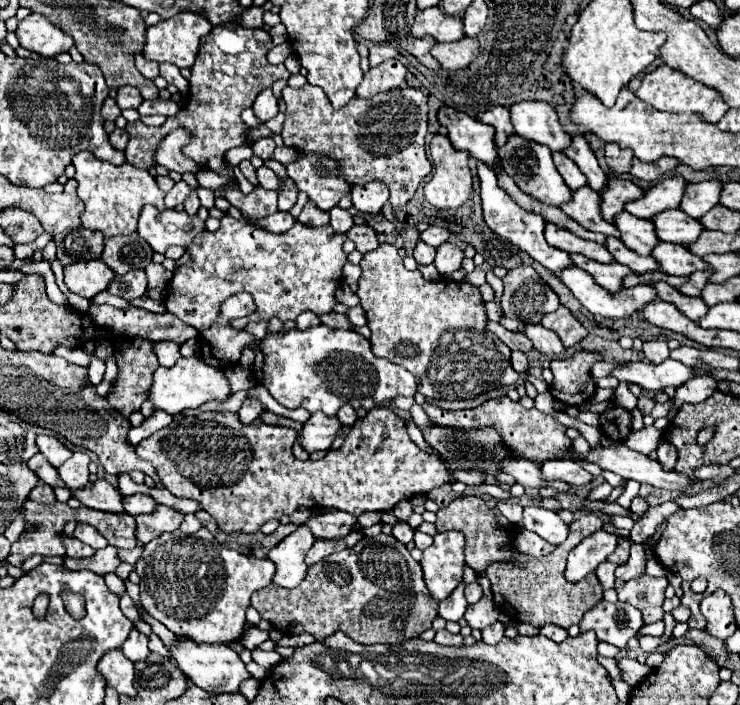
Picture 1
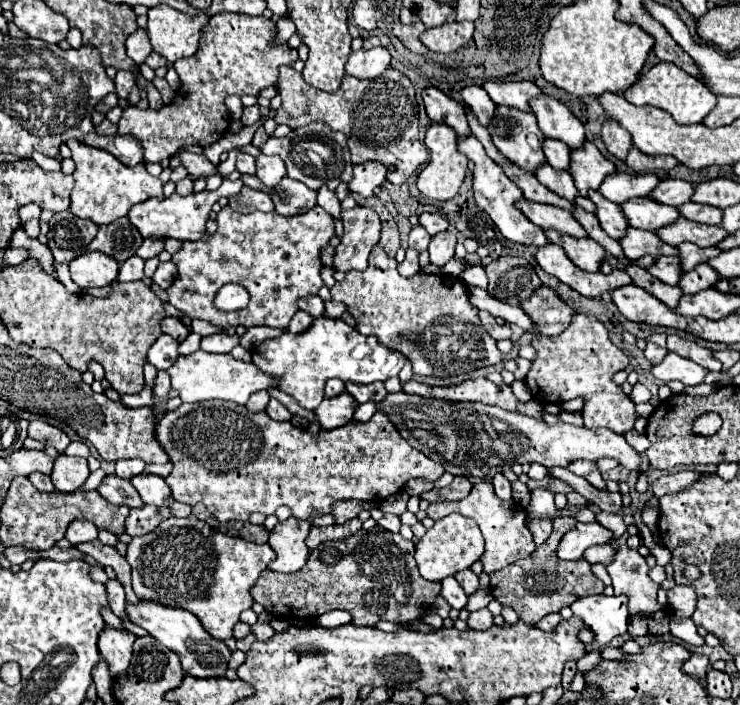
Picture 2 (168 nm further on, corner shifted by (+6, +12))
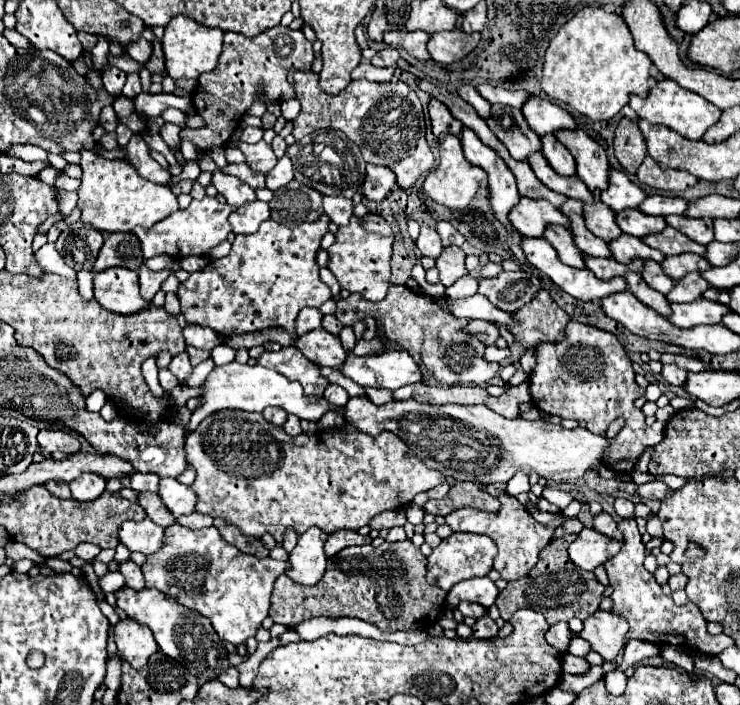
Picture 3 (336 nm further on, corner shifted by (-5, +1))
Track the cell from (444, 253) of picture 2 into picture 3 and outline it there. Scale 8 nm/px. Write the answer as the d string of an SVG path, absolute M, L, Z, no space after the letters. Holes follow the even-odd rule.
M445 247L443 253L437 259L437 269L441 273L441 283L445 287L453 285L459 277L463 277L467 273L465 269L465 253L461 247Z

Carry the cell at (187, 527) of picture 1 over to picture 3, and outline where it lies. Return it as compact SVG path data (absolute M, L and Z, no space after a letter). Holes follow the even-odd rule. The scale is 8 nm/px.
M191 513L191 515L183 515L183 517L177 517L177 523L187 527L187 529L201 529L201 527L209 527L213 525L213 517L209 515L201 515L201 513Z

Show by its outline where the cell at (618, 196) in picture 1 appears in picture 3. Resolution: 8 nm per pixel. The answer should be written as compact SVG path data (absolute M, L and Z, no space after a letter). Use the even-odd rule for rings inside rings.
M557 131L555 137L571 151L577 163L577 177L587 185L589 191L605 191L609 161L605 149L595 143L585 131Z

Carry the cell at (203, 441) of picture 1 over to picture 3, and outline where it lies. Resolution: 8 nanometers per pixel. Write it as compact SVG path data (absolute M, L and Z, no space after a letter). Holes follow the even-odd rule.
M217 411L203 419L199 427L185 437L185 457L189 467L197 471L197 479L191 485L197 495L197 513L221 517L239 527L243 535L257 539L263 533L271 533L277 543L283 541L285 527L295 527L299 533L305 533L313 525L325 533L359 529L377 513L405 507L417 493L445 483L445 475L427 469L395 433L383 431L377 437L371 437L347 425L341 431L289 437L283 427L265 421L261 413L247 411Z

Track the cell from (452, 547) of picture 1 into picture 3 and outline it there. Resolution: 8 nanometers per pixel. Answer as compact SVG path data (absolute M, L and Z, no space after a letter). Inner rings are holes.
M451 533L447 539L443 539L427 557L427 581L431 585L441 587L443 591L449 591L455 583L463 579L473 577L485 577L493 569L495 559L495 541L485 535L477 533Z

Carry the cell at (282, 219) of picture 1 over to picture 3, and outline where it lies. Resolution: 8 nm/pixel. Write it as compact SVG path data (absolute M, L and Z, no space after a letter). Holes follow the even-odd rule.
M263 201L245 203L245 207L237 207L231 213L231 225L235 233L255 233L259 225L271 217L271 209Z

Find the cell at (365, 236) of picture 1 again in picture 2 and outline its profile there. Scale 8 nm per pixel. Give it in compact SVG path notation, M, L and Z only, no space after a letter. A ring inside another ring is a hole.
M356 206L342 210L344 234L340 244L334 248L334 270L366 270L368 256L380 240L380 218L372 208Z

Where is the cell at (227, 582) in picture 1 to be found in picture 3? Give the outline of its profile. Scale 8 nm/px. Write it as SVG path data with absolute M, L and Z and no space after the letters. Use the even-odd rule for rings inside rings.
M179 523L165 527L163 549L157 555L149 555L145 561L145 567L141 565L141 571L145 575L145 583L149 589L159 589L159 591L163 591L163 595L167 595L169 599L175 599L179 605L207 617L211 621L213 629L217 631L217 635L223 641L229 641L233 645L245 643L261 627L263 619L269 613L269 597L273 591L273 583L287 569L289 569L289 561L275 561L271 557L259 559L259 557L241 553L237 547L223 541L215 527L191 531Z

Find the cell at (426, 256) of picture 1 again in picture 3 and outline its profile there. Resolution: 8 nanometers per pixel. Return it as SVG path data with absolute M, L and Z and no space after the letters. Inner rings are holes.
M421 227L421 233L419 233L415 243L417 243L421 255L425 255L425 257L437 259L441 255L441 251L443 251L441 239L439 239L439 235L437 235L437 231L433 227Z

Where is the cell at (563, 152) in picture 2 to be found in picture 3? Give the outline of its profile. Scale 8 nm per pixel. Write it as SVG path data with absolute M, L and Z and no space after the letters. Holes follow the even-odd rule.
M543 135L541 139L543 139L543 155L549 161L549 165L555 169L555 173L565 177L575 175L575 159L567 151L567 147L563 147L563 143L555 139L555 135Z

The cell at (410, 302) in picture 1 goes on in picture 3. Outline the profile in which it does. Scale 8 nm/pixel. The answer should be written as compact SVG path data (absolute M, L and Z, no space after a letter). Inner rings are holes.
M389 285L389 293L383 301L367 301L363 295L351 293L347 299L337 301L335 317L343 325L353 325L359 319L373 317L377 327L383 335L377 335L373 339L361 339L357 341L353 353L355 355L369 355L369 353L383 353L385 341L397 343L399 347L413 349L421 355L421 361L425 369L443 385L457 385L457 383L485 383L493 379L501 365L489 363L483 359L485 345L475 339L475 335L467 335L463 327L467 327L467 319L457 319L447 311L445 305L439 305L435 299L431 299L425 293L415 293L405 285Z

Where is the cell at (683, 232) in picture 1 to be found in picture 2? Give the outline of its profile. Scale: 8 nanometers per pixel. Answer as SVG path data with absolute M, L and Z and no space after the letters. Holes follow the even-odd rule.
M636 198L628 200L622 206L624 218L632 228L640 230L650 230L656 232L664 224L670 224L672 220L678 218L676 208L666 206L666 204L656 204L652 198Z

